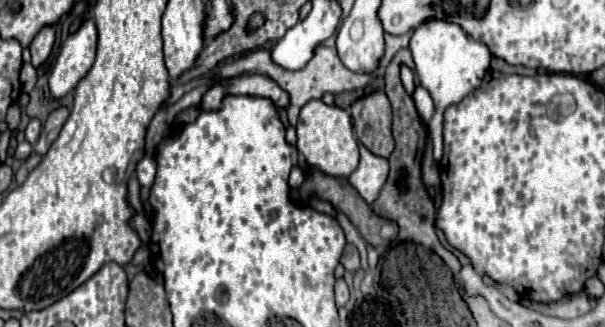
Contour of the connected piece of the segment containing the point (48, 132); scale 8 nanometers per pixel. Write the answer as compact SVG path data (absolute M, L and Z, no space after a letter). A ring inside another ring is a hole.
M59 108L59 110L55 110L55 112L51 112L51 114L49 114L49 118L47 118L47 122L45 122L43 130L41 130L39 140L37 140L37 144L33 146L33 150L35 150L37 154L41 154L41 156L45 156L45 154L47 154L49 146L51 146L51 144L53 144L53 140L59 136L61 126L65 124L65 120L67 120L67 118L69 118L69 110L67 110L67 108Z

